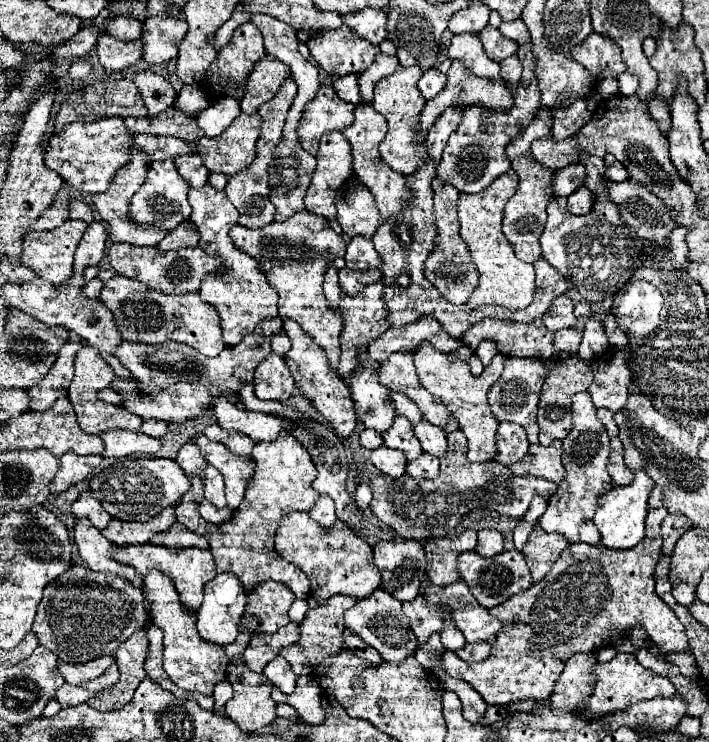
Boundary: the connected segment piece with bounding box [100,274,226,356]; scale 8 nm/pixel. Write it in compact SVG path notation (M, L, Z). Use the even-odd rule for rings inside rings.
M116 274L104 282L100 300L112 310L116 326L128 342L162 344L166 340L174 340L196 348L204 356L218 356L226 348L216 310L208 308L208 304L200 300L198 292L184 296L166 296L150 290L136 280L128 280Z

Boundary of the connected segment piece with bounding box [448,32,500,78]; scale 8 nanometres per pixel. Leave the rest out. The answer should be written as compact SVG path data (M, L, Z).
M456 34L452 38L448 54L452 60L464 60L464 66L478 76L500 78L500 66L486 56L478 34Z

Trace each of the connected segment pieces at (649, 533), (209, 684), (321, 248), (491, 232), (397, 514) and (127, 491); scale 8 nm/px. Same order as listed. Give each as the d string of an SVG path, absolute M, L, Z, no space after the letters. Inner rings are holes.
M666 508L650 510L646 516L646 536L630 550L616 552L604 546L600 550L582 542L568 546L546 578L528 588L528 592L520 592L490 610L492 616L502 620L504 628L488 660L466 664L454 652L444 650L440 668L468 682L486 704L504 706L524 698L548 698L564 662L574 654L598 652L610 646L612 630L630 632L632 626L642 624L662 654L690 650L684 626L654 592L652 574L662 554L660 526L666 514Z
M148 572L144 576L144 592L150 604L152 622L164 632L164 670L168 678L178 688L212 696L214 686L226 680L228 656L224 654L224 648L200 640L196 632L196 616L180 604L178 592L174 590L174 584L168 580L168 576L164 576L162 572Z
M302 210L284 222L272 222L258 230L236 224L230 232L230 238L238 250L246 252L260 264L260 270L264 272L268 284L278 292L280 316L296 320L298 326L302 326L302 330L312 336L316 344L320 344L320 348L324 348L330 368L336 372L340 360L338 336L342 332L344 318L340 312L334 312L328 306L322 292L322 282L328 266L332 266L336 258L342 258L346 254L346 242L342 240L342 236L330 228L330 222L324 216Z
M508 170L504 176L500 176L496 182L492 182L484 192L478 194L460 194L458 200L458 216L460 216L460 236L470 248L472 262L476 264L480 282L470 294L470 300L466 302L468 308L480 308L480 306L502 306L508 310L524 310L530 306L536 284L534 284L534 266L518 260L514 256L514 250L510 242L506 240L502 232L502 212L506 202L514 196L518 186L518 176L514 170Z
M462 430L448 434L448 452L440 458L440 476L436 480L422 480L406 474L400 478L378 474L370 478L370 488L374 492L370 504L372 514L378 520L384 520L384 524L390 526L398 536L420 542L454 534L460 526L460 520L476 508L494 510L510 518L522 518L536 494L550 498L556 492L556 486L552 482L534 476L514 476L496 460L482 464L468 462L466 436Z
M150 458L150 460L134 460L128 464L116 464L110 470L96 474L90 480L90 490L102 502L102 506L110 516L134 522L134 520L152 518L168 506L176 506L180 498L190 490L190 480L174 460ZM152 490L154 496L148 500Z

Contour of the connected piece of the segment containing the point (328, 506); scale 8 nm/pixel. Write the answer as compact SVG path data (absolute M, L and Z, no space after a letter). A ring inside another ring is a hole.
M320 496L316 508L312 508L312 512L308 512L322 528L332 528L336 524L336 514L334 514L334 504L328 496Z

